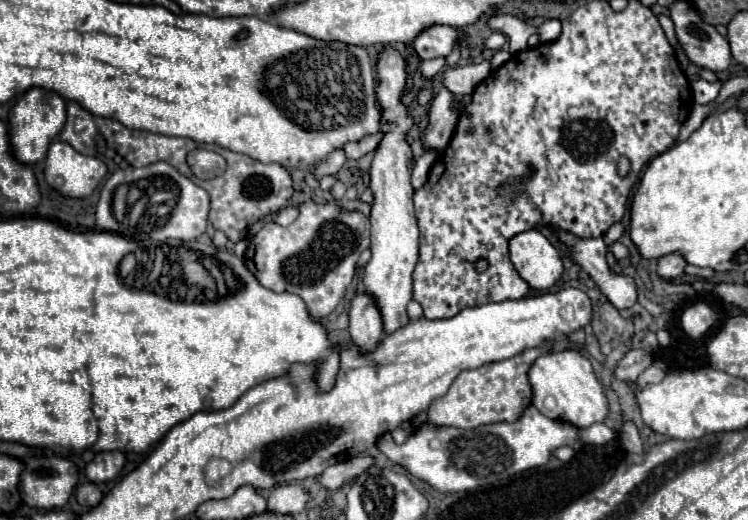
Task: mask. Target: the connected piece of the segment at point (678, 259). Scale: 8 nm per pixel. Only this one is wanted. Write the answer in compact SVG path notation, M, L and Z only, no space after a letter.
M668 253L658 259L658 275L662 279L676 279L684 273L686 261L680 253Z

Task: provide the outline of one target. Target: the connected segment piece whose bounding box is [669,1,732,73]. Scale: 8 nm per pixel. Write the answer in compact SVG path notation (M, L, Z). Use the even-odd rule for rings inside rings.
M676 1L670 5L669 16L674 21L678 45L696 67L716 73L728 69L732 61L728 41L716 31L714 25L704 23L690 3Z

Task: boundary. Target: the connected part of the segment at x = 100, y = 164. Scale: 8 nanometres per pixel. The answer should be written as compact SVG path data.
M52 141L48 147L44 177L46 183L64 197L88 197L106 177L106 163L98 157L86 157L64 141Z

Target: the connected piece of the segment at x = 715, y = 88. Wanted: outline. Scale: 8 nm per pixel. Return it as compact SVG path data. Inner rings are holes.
M698 79L698 81L692 81L692 95L694 95L694 101L700 103L700 105L706 105L710 101L714 101L718 97L718 91L720 91L720 81L716 83L708 83L704 79Z

